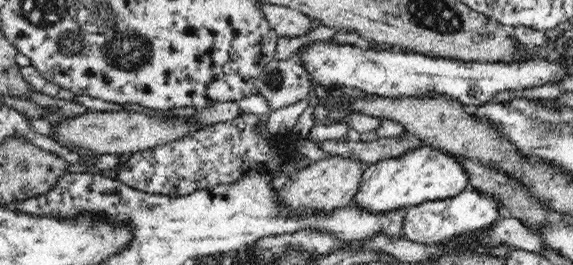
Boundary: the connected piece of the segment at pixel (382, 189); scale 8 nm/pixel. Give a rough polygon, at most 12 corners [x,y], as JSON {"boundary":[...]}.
{"boundary":[[431,145],[365,165],[353,204],[372,213],[446,200],[469,187]]}

